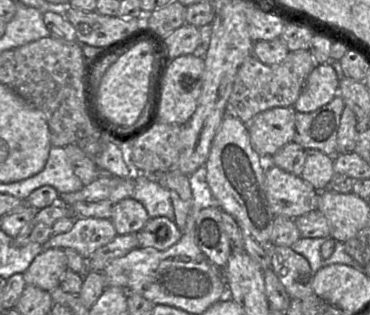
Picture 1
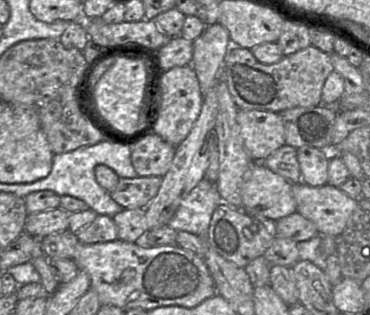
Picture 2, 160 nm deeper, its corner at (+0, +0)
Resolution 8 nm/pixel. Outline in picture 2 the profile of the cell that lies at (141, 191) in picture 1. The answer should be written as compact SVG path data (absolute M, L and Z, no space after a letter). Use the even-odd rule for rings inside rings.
M203 178L181 201L167 226L206 237L213 211L222 201L215 183Z

